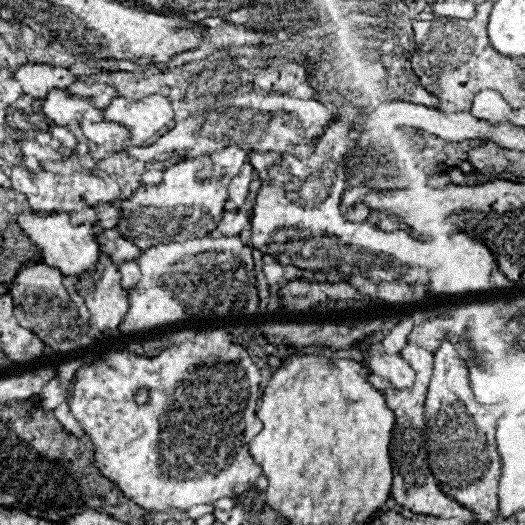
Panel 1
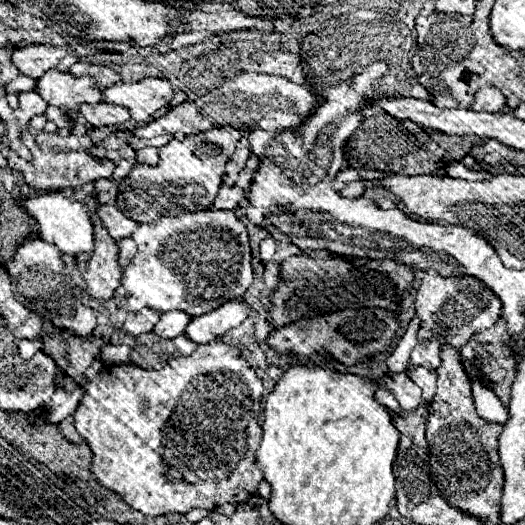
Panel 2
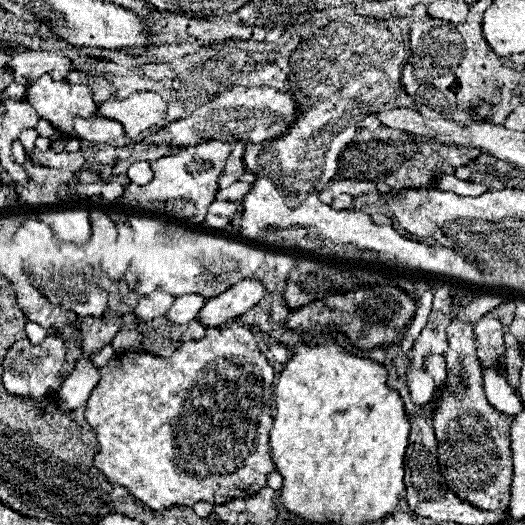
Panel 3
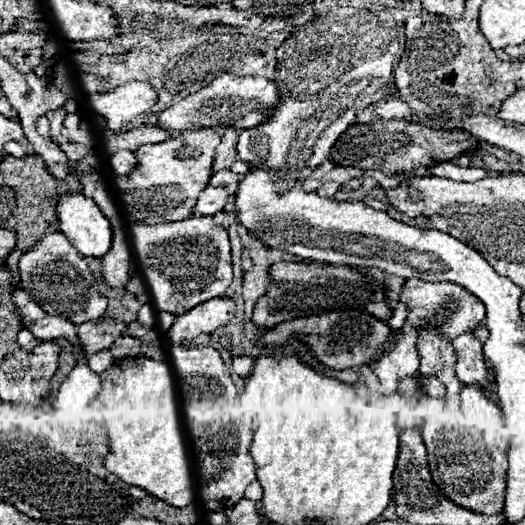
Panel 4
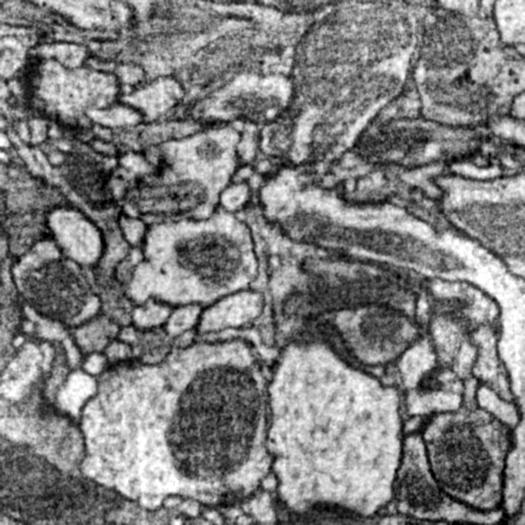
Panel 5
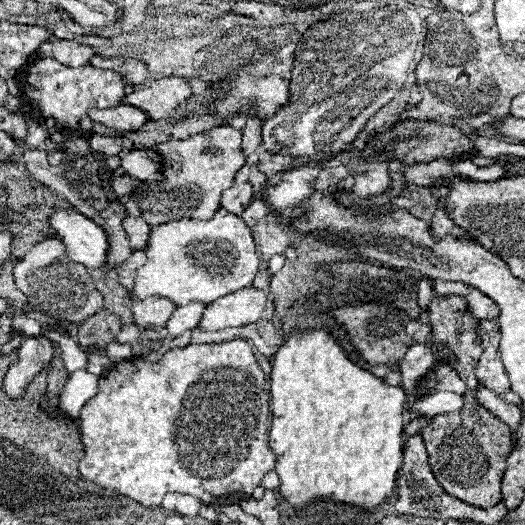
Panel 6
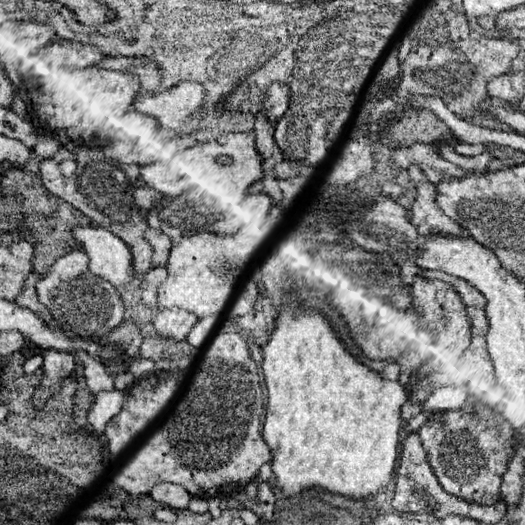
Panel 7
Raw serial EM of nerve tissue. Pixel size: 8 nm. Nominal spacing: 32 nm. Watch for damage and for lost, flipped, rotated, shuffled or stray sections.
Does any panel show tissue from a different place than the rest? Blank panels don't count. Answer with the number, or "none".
none

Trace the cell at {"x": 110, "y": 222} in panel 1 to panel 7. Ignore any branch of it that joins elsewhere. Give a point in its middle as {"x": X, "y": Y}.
{"x": 144, "y": 197}

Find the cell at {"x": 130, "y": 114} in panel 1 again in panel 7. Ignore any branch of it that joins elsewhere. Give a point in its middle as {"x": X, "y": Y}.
{"x": 172, "y": 108}

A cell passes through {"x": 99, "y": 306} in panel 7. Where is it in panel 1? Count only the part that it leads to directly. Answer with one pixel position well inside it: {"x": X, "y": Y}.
{"x": 40, "y": 303}

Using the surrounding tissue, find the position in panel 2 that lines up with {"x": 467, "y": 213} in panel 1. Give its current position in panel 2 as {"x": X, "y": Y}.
{"x": 467, "y": 206}

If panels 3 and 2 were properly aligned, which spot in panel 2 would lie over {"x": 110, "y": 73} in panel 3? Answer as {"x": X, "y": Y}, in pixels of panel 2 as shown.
{"x": 119, "y": 61}

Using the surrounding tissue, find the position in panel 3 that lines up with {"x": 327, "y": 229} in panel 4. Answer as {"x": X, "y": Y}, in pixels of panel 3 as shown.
{"x": 340, "y": 244}

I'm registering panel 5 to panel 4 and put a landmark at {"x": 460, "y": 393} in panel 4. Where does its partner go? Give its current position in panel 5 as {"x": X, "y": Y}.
{"x": 474, "y": 390}

